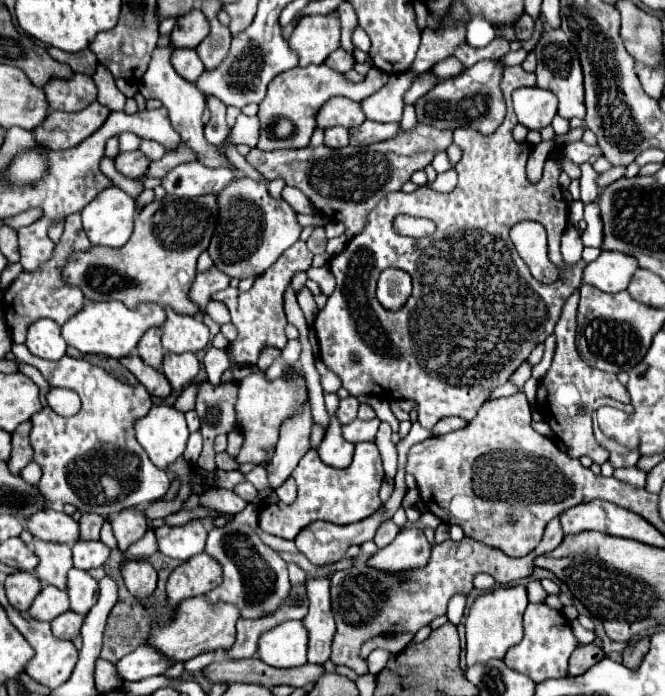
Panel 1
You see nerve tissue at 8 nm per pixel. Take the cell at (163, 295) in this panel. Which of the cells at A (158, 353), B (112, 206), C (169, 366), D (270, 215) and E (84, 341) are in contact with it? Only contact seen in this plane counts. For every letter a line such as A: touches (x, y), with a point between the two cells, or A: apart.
A: apart
B: touches (123, 244)
C: apart
D: touches (215, 224)
E: touches (126, 305)

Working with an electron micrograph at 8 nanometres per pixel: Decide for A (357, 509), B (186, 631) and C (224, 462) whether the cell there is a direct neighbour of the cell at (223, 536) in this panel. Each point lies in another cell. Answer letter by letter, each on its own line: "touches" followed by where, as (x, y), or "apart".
A: touches (257, 516)
B: touches (223, 603)
C: apart

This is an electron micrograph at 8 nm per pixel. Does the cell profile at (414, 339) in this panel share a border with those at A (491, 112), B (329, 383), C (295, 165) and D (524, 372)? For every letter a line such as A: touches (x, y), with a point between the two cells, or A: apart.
A: touches (504, 117)
B: touches (331, 370)
C: touches (372, 210)
D: touches (517, 368)

